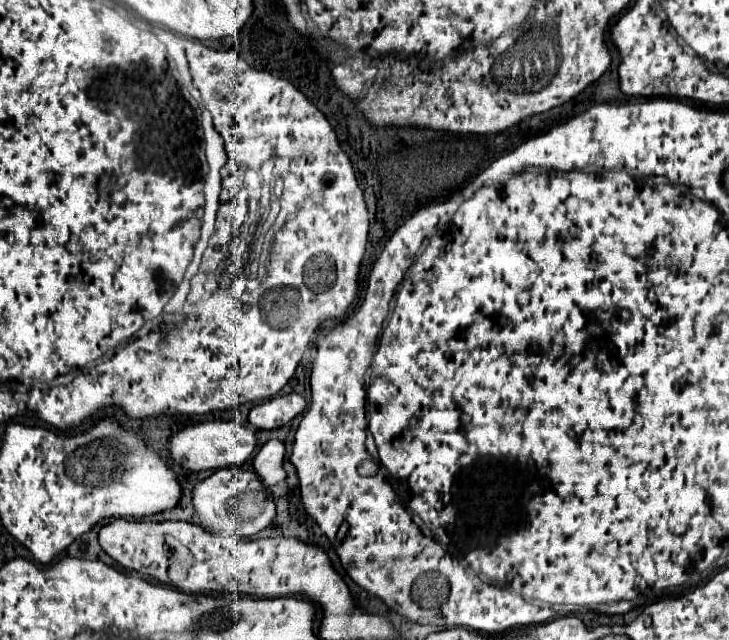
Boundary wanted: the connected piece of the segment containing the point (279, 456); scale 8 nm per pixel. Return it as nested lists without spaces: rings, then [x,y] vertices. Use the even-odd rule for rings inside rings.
[[[268,440],[254,456],[252,466],[266,486],[274,486],[286,478],[282,462],[284,462],[284,444],[280,440]]]

